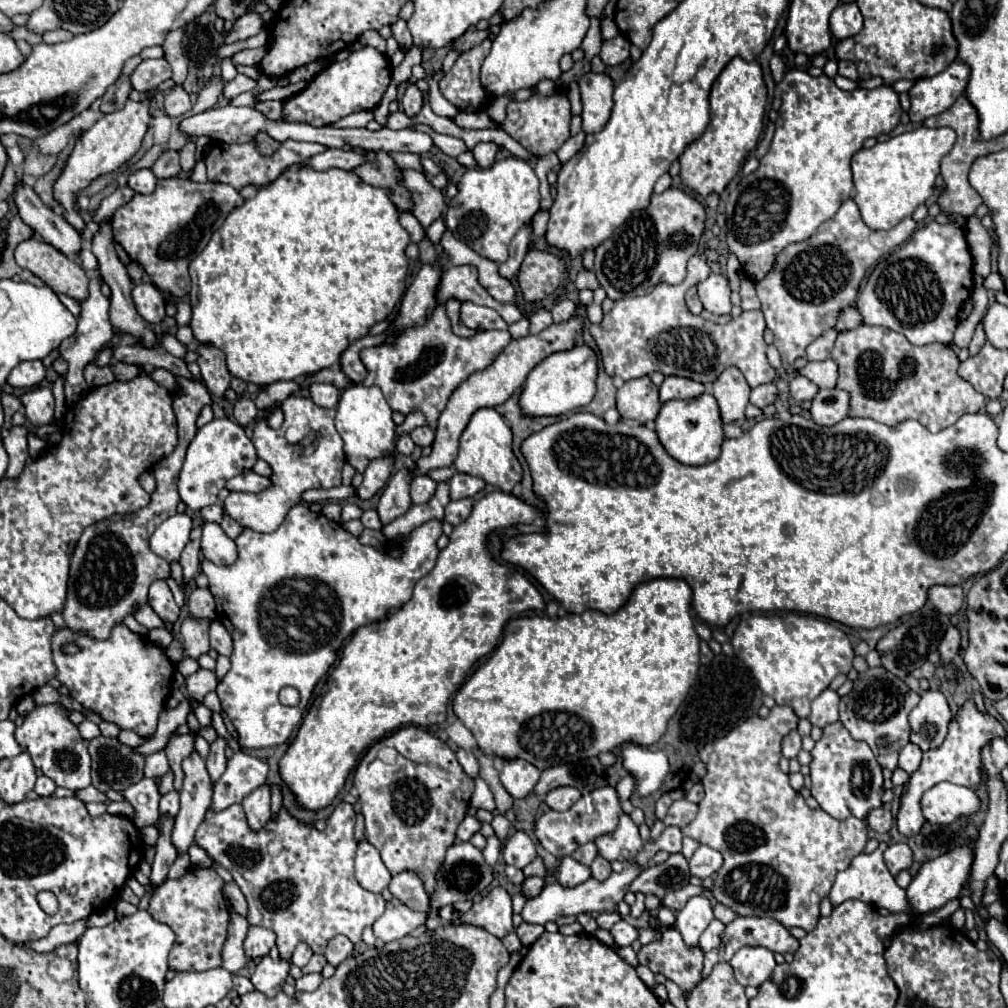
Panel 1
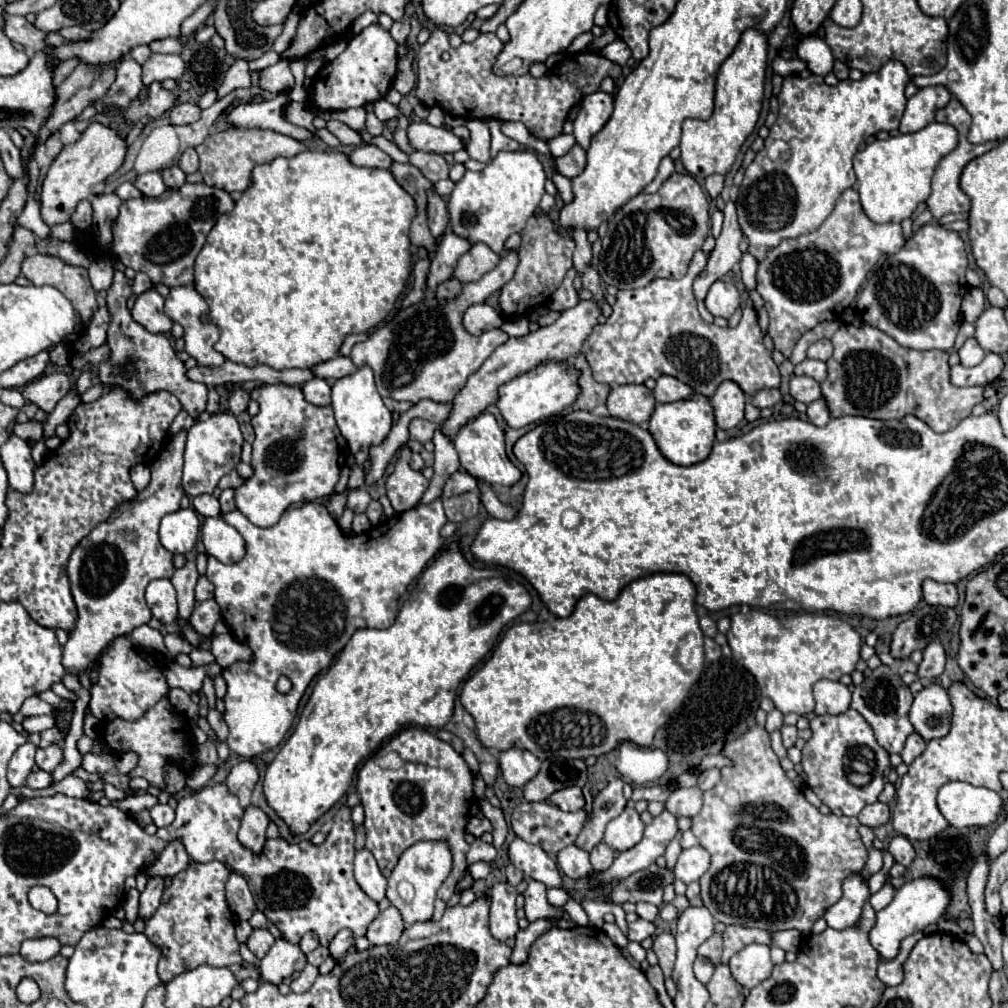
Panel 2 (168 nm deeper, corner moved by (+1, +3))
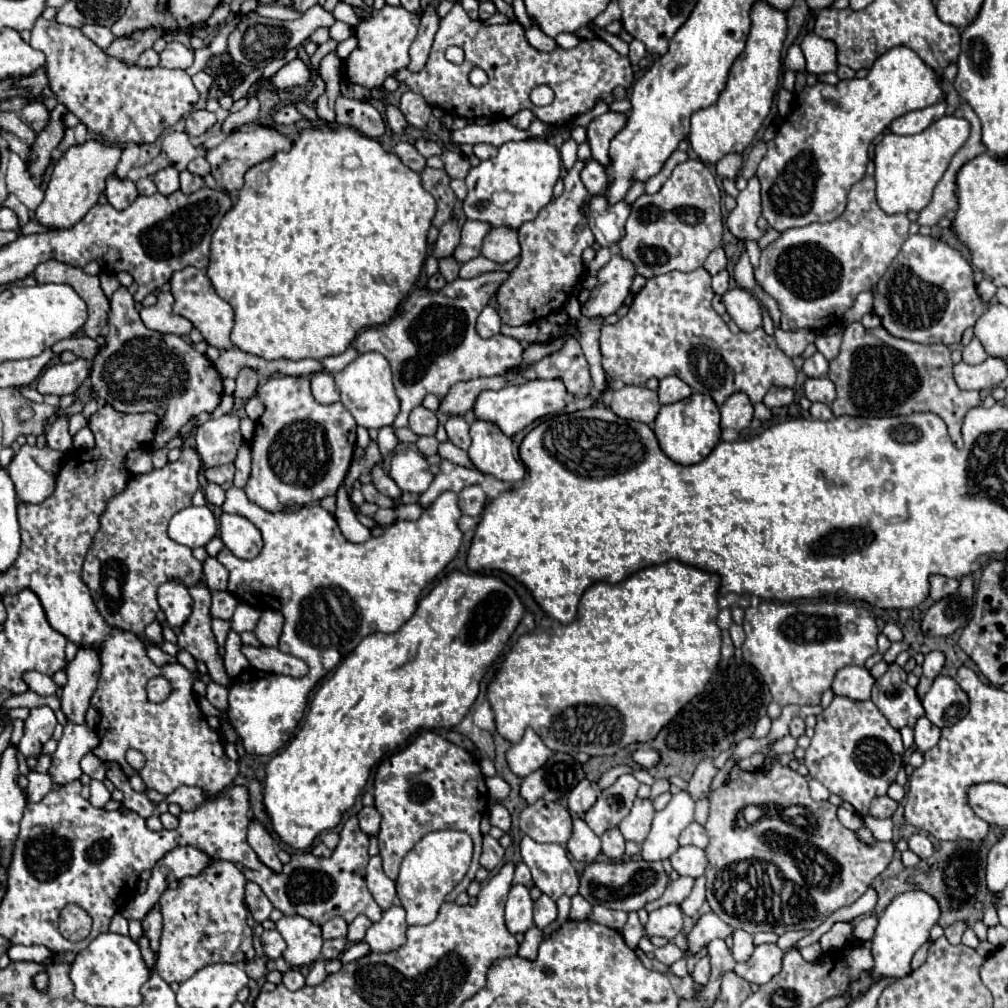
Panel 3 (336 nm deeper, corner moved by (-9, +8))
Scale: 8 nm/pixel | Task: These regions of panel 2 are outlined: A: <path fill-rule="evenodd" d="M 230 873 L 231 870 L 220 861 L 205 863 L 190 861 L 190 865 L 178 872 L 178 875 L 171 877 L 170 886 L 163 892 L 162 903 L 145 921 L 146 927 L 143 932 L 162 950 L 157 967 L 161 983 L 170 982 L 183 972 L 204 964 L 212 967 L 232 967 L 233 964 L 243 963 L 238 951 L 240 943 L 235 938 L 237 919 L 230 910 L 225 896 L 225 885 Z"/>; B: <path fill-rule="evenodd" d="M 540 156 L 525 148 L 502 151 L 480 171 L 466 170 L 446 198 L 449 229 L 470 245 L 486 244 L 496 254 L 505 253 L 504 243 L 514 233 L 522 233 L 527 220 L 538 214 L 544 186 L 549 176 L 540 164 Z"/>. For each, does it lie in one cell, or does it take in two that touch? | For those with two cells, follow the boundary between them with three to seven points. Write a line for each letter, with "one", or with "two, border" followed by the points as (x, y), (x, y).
A: one
B: one

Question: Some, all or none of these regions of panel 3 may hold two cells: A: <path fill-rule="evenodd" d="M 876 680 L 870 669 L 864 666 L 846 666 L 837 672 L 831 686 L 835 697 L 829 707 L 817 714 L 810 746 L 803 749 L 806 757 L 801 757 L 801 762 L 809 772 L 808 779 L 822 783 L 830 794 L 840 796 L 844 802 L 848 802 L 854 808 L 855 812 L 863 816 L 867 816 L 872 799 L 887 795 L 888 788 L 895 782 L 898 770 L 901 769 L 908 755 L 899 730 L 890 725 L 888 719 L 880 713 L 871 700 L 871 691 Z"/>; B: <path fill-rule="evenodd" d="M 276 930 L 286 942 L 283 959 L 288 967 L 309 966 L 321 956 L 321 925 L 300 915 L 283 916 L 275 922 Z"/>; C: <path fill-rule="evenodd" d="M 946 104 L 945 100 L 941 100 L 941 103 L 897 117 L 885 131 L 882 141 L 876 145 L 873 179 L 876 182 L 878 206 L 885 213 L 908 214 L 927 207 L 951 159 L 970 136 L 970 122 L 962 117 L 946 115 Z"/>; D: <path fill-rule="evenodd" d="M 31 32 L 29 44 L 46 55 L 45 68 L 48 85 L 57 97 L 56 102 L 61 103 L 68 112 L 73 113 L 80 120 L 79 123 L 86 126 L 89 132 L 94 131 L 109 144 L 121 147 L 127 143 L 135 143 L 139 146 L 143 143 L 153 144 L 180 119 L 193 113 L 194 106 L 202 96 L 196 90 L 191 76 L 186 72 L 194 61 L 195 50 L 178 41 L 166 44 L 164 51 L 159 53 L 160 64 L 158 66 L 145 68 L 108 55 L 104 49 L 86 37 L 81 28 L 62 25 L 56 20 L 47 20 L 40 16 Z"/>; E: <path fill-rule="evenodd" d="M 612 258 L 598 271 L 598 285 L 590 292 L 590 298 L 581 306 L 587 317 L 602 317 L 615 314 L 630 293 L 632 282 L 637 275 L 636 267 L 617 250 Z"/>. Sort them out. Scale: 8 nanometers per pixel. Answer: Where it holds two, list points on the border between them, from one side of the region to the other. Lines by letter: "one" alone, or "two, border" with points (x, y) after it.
A: two, border (835, 695), (842, 694), (856, 700), (870, 700)
B: one
C: two, border (945, 114), (915, 134), (901, 135), (888, 131)
D: two, border (159, 64), (168, 68), (185, 70)
E: one

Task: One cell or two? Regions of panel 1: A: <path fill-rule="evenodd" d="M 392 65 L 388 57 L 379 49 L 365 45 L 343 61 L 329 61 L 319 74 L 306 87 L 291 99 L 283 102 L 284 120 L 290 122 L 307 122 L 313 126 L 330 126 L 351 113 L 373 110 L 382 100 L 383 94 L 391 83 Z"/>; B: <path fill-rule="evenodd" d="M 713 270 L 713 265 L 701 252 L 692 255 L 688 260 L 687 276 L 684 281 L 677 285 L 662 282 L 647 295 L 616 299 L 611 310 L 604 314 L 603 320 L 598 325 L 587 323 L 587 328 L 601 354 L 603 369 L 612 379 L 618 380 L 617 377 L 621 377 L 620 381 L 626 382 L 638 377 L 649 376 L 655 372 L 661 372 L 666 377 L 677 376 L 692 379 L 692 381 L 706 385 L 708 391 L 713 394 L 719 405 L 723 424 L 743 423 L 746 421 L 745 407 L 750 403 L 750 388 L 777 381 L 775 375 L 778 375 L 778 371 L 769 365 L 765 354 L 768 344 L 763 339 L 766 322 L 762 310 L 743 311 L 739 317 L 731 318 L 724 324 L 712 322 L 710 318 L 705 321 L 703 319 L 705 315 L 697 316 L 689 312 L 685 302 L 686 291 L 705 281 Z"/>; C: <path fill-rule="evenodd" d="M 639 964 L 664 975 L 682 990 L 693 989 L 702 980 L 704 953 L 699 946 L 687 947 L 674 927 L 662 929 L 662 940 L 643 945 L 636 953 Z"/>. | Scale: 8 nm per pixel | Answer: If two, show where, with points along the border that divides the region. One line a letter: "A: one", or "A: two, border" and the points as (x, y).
A: one
B: two, border (750, 387), (743, 375), (734, 366), (729, 366), (708, 388)
C: one

